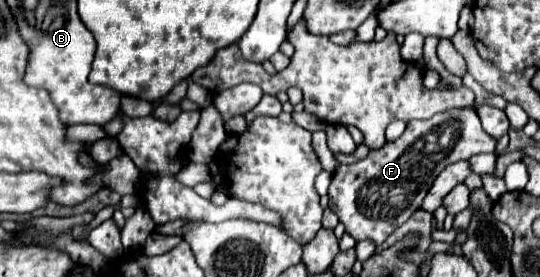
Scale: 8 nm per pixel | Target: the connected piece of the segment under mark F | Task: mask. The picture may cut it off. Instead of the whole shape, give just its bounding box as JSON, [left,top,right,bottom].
[328,107,496,247]

